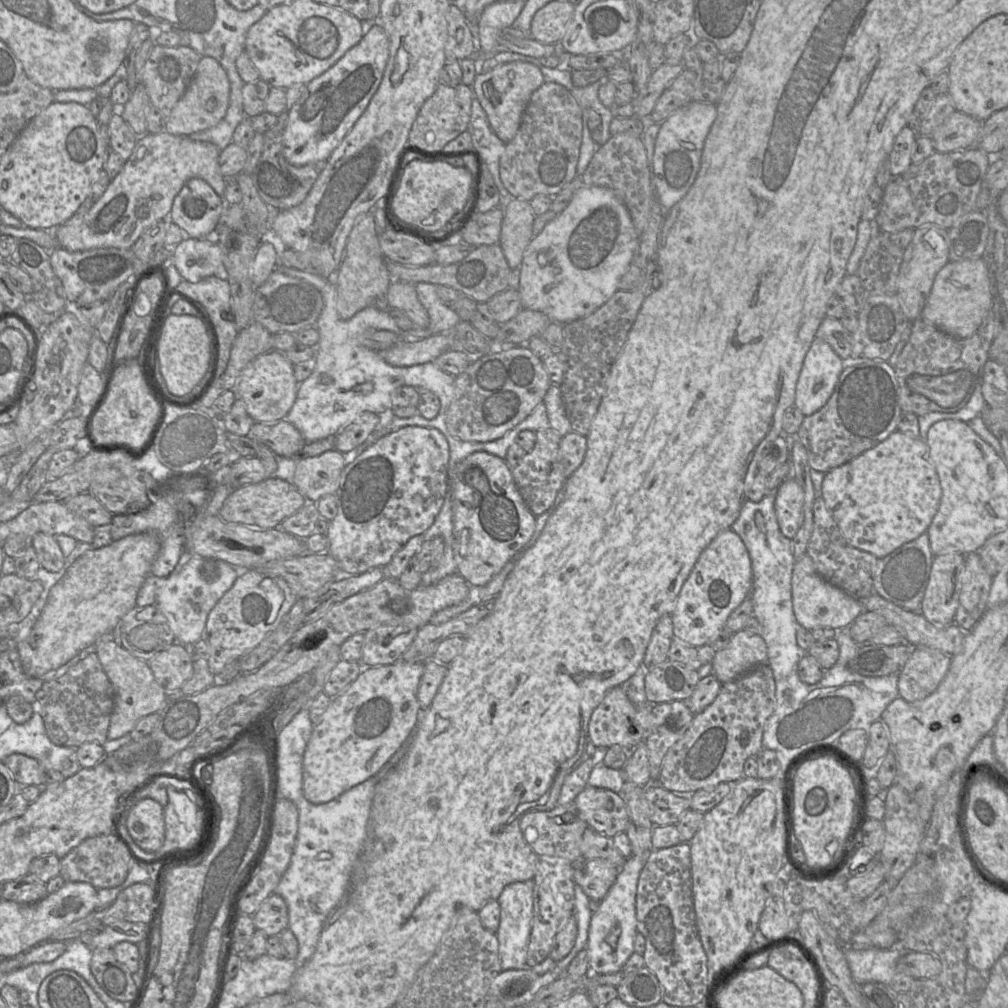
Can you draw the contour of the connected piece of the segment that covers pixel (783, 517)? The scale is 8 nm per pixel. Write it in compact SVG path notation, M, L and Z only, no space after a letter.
M787 478L776 489L775 511L781 533L792 540L802 521L804 491L793 478Z

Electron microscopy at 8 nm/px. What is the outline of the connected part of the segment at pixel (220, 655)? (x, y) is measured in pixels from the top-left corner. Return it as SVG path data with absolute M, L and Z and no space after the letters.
M255 569L241 570L232 587L208 614L201 639L209 649L208 666L218 675L224 666L251 651L273 630L290 611L297 597L278 576L268 576Z

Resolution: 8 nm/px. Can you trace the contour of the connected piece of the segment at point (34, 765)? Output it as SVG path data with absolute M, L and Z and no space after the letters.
M13 753L3 763L10 770L14 780L21 786L45 784L47 770L36 759L24 754Z

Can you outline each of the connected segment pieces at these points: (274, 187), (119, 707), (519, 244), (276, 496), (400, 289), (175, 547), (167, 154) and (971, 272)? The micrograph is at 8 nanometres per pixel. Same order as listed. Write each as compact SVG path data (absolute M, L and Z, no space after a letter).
M284 111L277 115L276 124L263 134L262 153L251 173L253 184L260 198L272 211L289 209L302 203L316 181L323 165L321 163L295 166L285 159L283 156L283 134L287 122L288 111Z
M98 639L96 655L114 690L114 707L110 717L107 739L113 740L129 734L143 717L158 712L166 702L166 690L156 681L148 661L132 656L114 641Z
M514 199L505 208L498 244L512 270L520 267L524 251L533 239L535 217L530 202L523 199Z
M269 477L262 482L249 484L234 490L224 501L219 517L225 522L239 523L252 530L272 529L287 517L301 509L307 499L287 480Z
M392 278L386 297L388 306L403 310L414 326L426 328L429 325L429 315L418 299L415 284Z
M162 484L159 487L164 489L164 493L161 495L154 493L146 509L134 514L113 515L110 523L112 541L133 534L150 533L159 543L159 551L152 563L150 574L145 578L137 593L136 605L138 607L146 607L155 603L158 590L165 584L166 578L172 573L185 550L184 529L193 516L208 504L212 495L212 486L195 491L167 490Z
M165 131L159 134L145 133L138 137L131 156L125 161L121 171L111 180L103 195L84 214L75 213L64 224L55 229L59 247L80 252L98 248L131 249L140 235L153 223L168 220L176 195L184 184L192 178L207 182L220 197L224 196L225 178L218 163L220 150L209 142L190 139L188 136L171 135Z
M984 257L949 261L937 273L921 317L954 337L968 338L979 328L991 303L990 261Z

